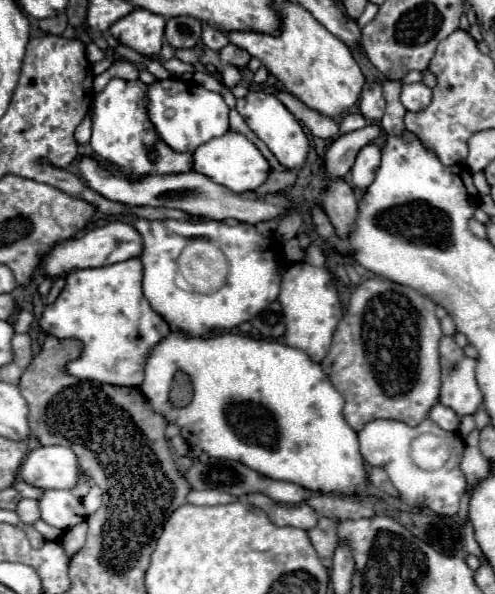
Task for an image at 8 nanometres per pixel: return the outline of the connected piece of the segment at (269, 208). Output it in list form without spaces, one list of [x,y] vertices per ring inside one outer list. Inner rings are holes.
[[[83,157],[79,161],[79,171],[87,185],[97,191],[99,195],[125,203],[125,205],[153,205],[153,207],[171,207],[171,209],[181,209],[189,215],[203,217],[203,219],[237,219],[243,223],[259,223],[267,221],[273,217],[279,217],[289,209],[289,203],[283,195],[265,195],[265,197],[255,197],[255,193],[247,191],[243,195],[229,191],[227,187],[219,187],[205,175],[199,175],[197,171],[187,171],[187,173],[175,173],[175,175],[149,175],[149,177],[127,177],[121,173],[113,173],[105,167],[101,167],[95,159]]]

